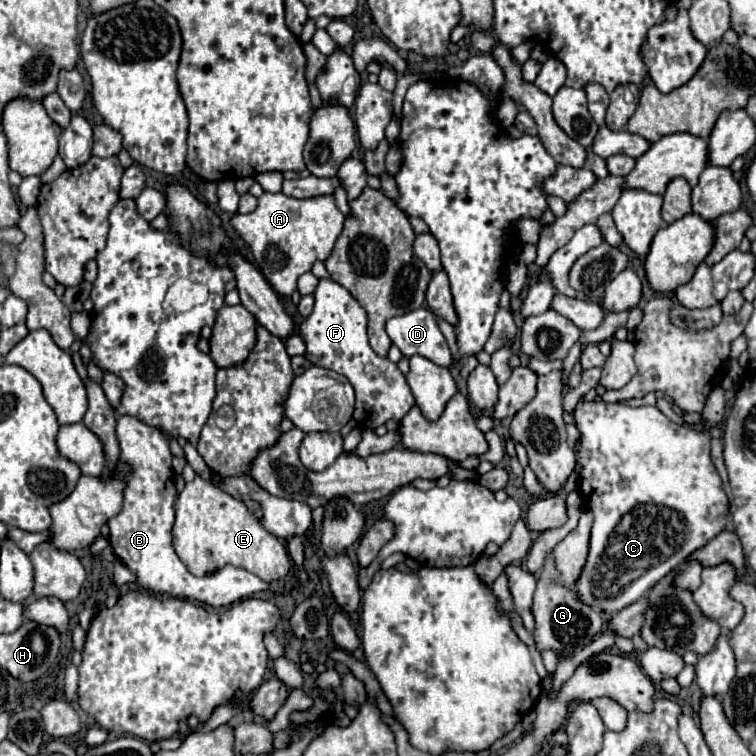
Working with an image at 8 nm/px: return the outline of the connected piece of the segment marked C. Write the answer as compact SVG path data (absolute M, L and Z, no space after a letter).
M580 399L576 413L574 413L574 419L576 419L578 431L582 433L580 451L576 455L578 463L582 465L582 469L580 469L580 493L586 501L586 505L594 513L594 525L592 525L592 537L590 537L590 555L588 555L584 571L576 583L576 591L580 591L580 597L584 603L602 609L608 615L614 615L614 613L622 611L624 607L628 607L630 603L638 601L646 591L650 591L650 587L654 587L654 583L658 583L662 577L666 577L684 559L688 559L696 549L704 547L710 539L714 539L724 529L726 519L728 519L728 497L726 497L724 489L720 487L720 475L718 475L718 471L710 459L710 433L700 433L700 431L692 431L684 425L678 425L678 423L670 421L662 411L658 411L658 407L650 407L650 405L630 407L630 405L622 405L622 403L608 405L604 401L586 403L584 399Z

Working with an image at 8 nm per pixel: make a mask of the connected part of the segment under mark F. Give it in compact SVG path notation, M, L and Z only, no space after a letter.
M320 279L314 291L314 299L316 303L312 315L306 317L306 321L300 325L300 333L308 349L306 357L312 361L312 365L328 367L348 377L348 381L356 389L354 419L358 423L362 419L362 427L370 425L372 429L376 429L388 419L398 423L414 407L416 401L398 365L386 357L376 355L368 345L366 311L350 295L350 291L346 291L346 287L332 279Z

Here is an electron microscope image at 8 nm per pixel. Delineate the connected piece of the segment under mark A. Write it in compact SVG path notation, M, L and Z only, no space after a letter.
M262 193L258 207L252 213L236 213L230 223L236 233L248 243L252 257L280 295L292 295L296 291L296 281L302 273L310 271L314 261L326 261L332 253L332 247L342 233L344 215L334 203L334 197L312 197L312 199L294 199L284 193Z

